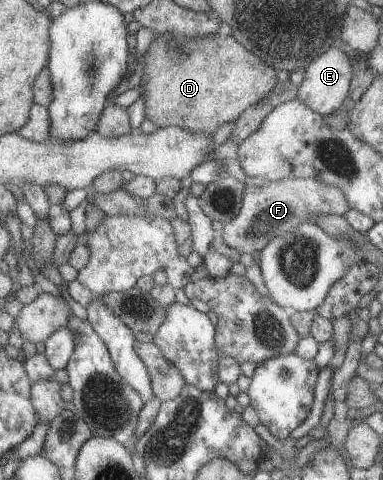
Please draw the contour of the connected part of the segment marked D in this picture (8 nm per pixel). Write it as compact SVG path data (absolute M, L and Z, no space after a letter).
M165 32L152 39L141 59L143 59L143 74L138 87L142 89L144 119L150 119L156 128L175 126L192 132L212 134L224 123L237 119L244 109L259 101L279 83L275 78L276 70L238 44L231 34L226 36L218 34L207 34L201 37L183 36L178 37L175 43L175 39L168 37L168 33Z

